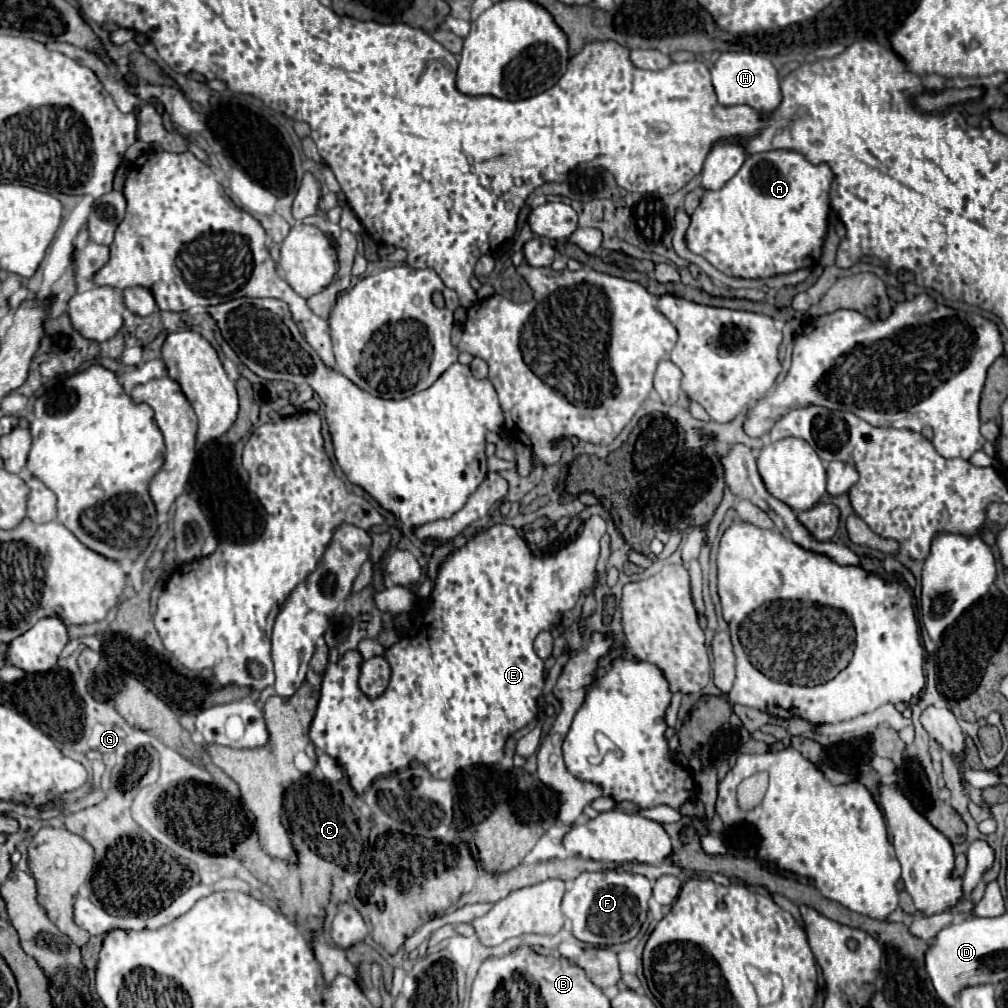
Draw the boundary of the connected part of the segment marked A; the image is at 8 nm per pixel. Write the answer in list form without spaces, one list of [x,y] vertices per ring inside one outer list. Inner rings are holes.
[[[778,149],[748,155],[740,171],[722,189],[706,191],[702,195],[702,201],[694,211],[686,233],[688,249],[708,259],[724,275],[744,279],[766,279],[772,275],[786,275],[804,267],[812,267],[820,259],[828,229],[828,191],[832,179],[834,173],[826,163],[812,165],[796,151]]]

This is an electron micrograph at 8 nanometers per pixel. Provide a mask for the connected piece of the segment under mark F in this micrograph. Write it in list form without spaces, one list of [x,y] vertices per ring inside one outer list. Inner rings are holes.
[[[592,871],[574,879],[562,899],[562,913],[572,923],[572,935],[592,945],[616,945],[630,941],[646,921],[652,885],[644,875]]]

